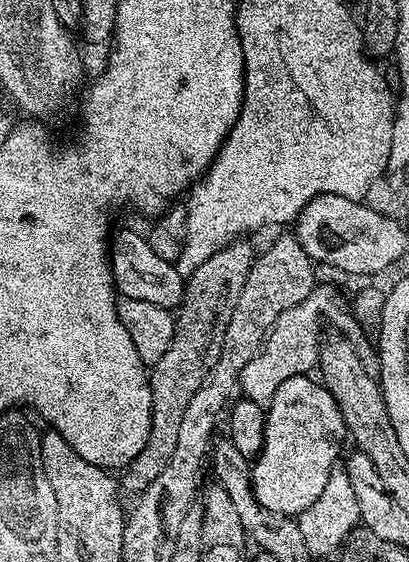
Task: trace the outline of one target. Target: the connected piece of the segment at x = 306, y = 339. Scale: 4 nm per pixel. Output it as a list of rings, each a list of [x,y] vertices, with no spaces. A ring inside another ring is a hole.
[[[320,284],[301,306],[290,308],[286,312],[282,312],[282,316],[278,316],[259,356],[250,360],[246,364],[246,368],[242,368],[239,389],[242,391],[243,397],[254,400],[259,406],[267,407],[268,403],[272,401],[274,392],[278,392],[278,384],[282,384],[282,380],[290,380],[290,376],[308,374],[311,366],[313,369],[320,360],[322,338],[319,338],[319,334],[320,321],[323,318],[328,322],[333,322],[340,329],[337,331],[355,345],[360,359],[368,360],[371,354],[373,357],[373,343],[364,338],[359,324],[355,322],[349,299],[347,297],[344,299],[334,287]]]

